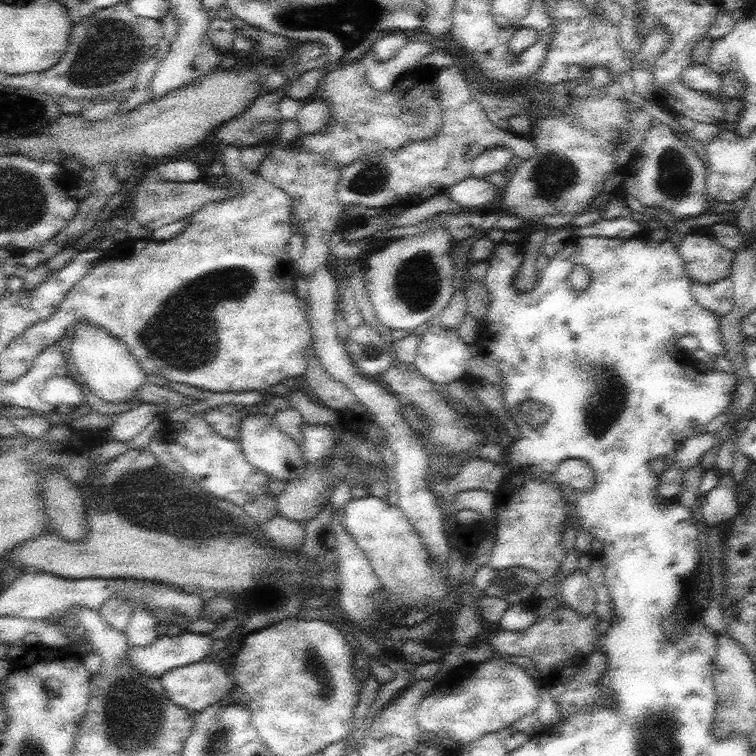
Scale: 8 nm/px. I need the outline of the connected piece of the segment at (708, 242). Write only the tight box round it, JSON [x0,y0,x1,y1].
[677,233,735,283]

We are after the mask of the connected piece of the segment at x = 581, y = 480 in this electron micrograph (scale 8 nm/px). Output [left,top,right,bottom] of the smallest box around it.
[554,459,595,492]

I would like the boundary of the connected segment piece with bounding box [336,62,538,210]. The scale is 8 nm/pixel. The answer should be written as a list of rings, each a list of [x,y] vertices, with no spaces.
[[[457,62],[454,66],[440,68],[437,74],[439,104],[444,114],[436,136],[410,141],[410,144],[394,152],[362,156],[341,170],[336,196],[344,206],[356,204],[385,210],[392,205],[405,209],[416,206],[470,177],[474,160],[486,148],[500,144],[510,148],[515,157],[528,160],[536,156],[538,147],[530,136],[521,137],[511,130],[502,130],[488,118],[482,104],[472,96],[465,79],[465,69],[464,62]]]

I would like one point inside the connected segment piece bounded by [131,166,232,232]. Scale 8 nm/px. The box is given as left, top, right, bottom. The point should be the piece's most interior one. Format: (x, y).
(158, 202)

